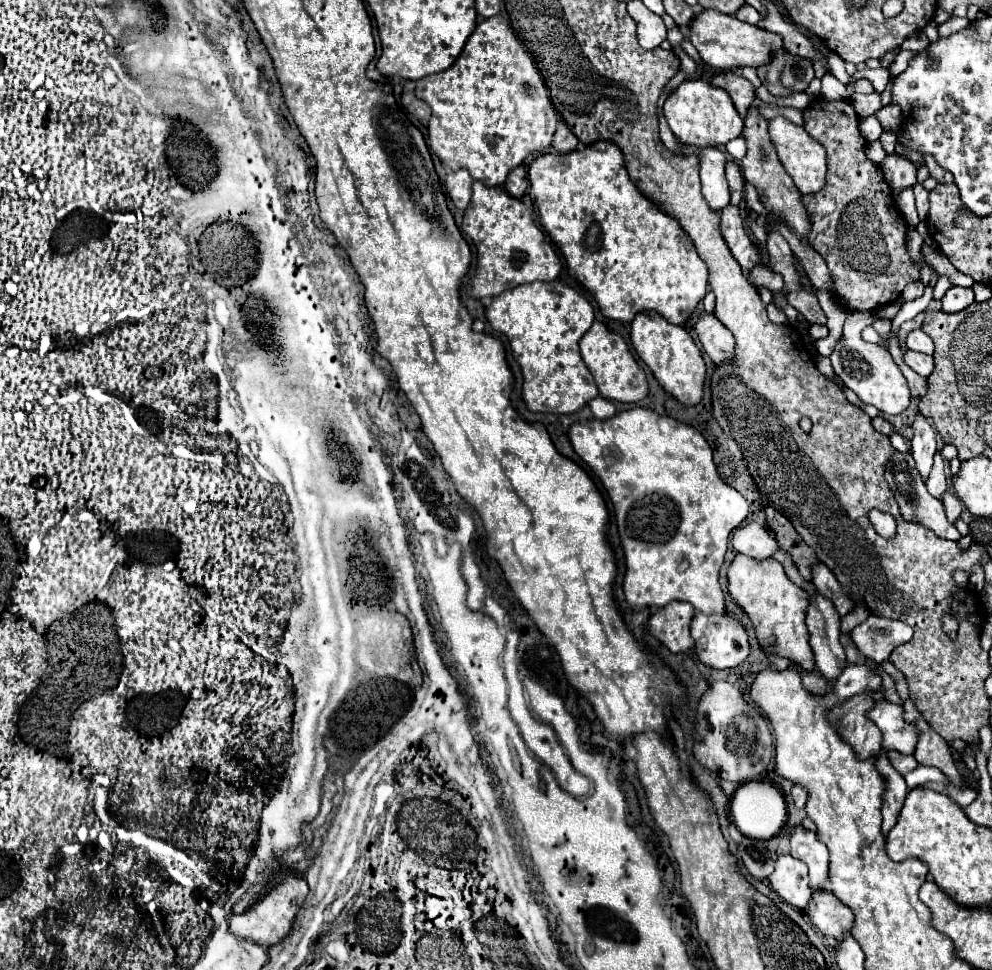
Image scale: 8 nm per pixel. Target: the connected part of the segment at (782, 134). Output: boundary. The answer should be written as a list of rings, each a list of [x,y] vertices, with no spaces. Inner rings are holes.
[[[773,118],[769,120],[769,134],[771,134],[771,142],[777,148],[779,160],[785,166],[787,174],[793,178],[795,186],[803,192],[803,194],[815,194],[817,190],[821,190],[825,186],[825,178],[827,178],[827,152],[821,144],[815,142],[815,138],[811,138],[803,126],[797,126],[785,118]]]

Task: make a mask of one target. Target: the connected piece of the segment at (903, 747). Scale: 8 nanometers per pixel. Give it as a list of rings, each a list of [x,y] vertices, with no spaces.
[[[879,700],[875,708],[867,714],[881,730],[883,734],[883,748],[885,750],[897,750],[901,754],[913,754],[919,730],[911,722],[903,718],[905,710],[899,704],[891,704],[887,700]]]

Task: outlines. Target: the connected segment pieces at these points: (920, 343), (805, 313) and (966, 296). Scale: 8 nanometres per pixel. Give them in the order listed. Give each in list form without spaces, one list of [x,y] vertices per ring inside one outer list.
[[[921,328],[909,332],[905,338],[905,344],[909,350],[917,350],[917,352],[925,352],[925,354],[933,354],[933,350],[935,350],[933,340]]]
[[[809,290],[805,294],[785,294],[789,306],[799,310],[799,314],[811,324],[825,324],[825,314],[817,302],[817,296]]]
[[[951,286],[947,290],[947,294],[943,296],[943,310],[949,312],[949,314],[955,314],[955,312],[961,312],[965,310],[969,304],[975,302],[973,298],[973,290],[971,288],[961,288],[961,286]]]

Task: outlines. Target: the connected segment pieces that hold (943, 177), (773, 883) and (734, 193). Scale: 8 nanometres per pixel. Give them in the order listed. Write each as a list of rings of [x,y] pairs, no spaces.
[[[925,154],[923,158],[925,158],[925,164],[929,166],[931,176],[933,176],[937,182],[953,182],[953,176],[951,176],[949,172],[945,172],[945,168],[941,168],[931,154]]]
[[[779,856],[775,862],[775,872],[769,876],[769,886],[791,906],[803,910],[809,904],[811,890],[805,864],[793,856]]]
[[[727,160],[725,172],[727,172],[727,181],[731,192],[730,204],[737,206],[741,200],[743,200],[745,178],[743,178],[743,174],[741,174],[741,168],[739,168],[739,166],[737,166],[733,160]]]

